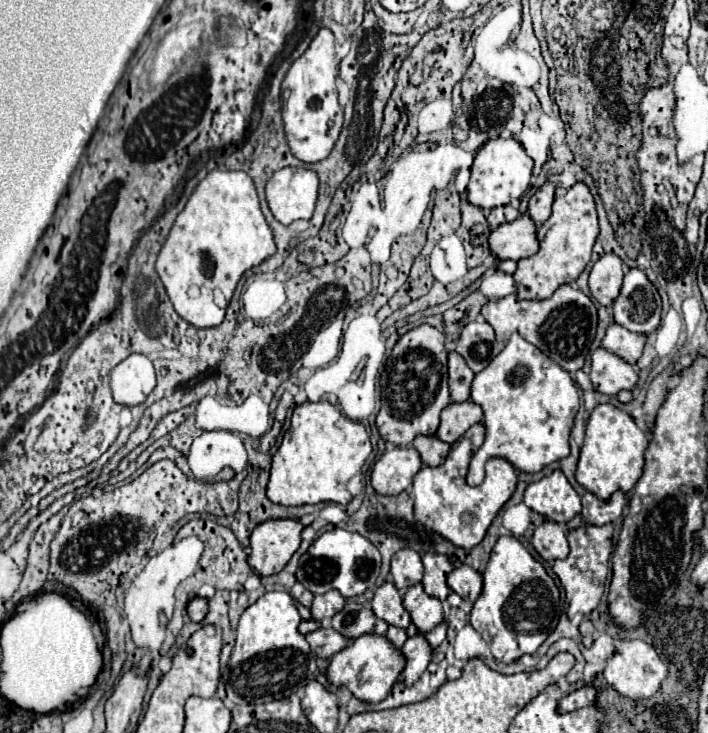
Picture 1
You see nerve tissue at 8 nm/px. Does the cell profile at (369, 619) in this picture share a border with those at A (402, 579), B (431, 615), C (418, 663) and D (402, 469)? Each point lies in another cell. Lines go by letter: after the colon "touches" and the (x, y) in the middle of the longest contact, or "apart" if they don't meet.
A: apart
B: apart
C: apart
D: apart

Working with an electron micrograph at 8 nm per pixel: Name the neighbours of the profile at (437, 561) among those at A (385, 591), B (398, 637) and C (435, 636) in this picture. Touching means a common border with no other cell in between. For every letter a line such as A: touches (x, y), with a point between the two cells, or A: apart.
A: apart
B: apart
C: apart

